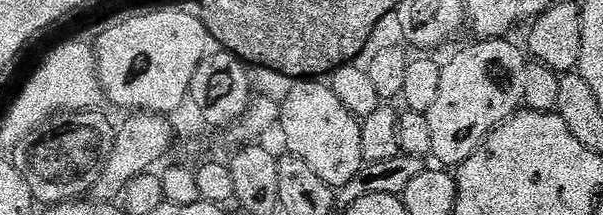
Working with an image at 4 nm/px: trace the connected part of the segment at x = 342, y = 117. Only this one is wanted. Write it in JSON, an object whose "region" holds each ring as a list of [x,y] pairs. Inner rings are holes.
{"region":[[[301,80],[289,90],[289,95],[285,98],[285,106],[283,102],[283,109],[279,114],[279,130],[285,133],[285,142],[289,145],[288,153],[294,158],[299,160],[307,160],[307,164],[311,164],[311,168],[316,172],[318,176],[323,176],[323,180],[327,180],[327,184],[334,188],[340,188],[348,184],[351,180],[355,180],[355,172],[359,172],[363,163],[365,162],[365,157],[363,156],[363,144],[361,143],[361,122],[355,115],[351,112],[347,112],[347,108],[343,108],[342,101],[339,100],[339,96],[335,96],[333,89],[321,80]]]}

